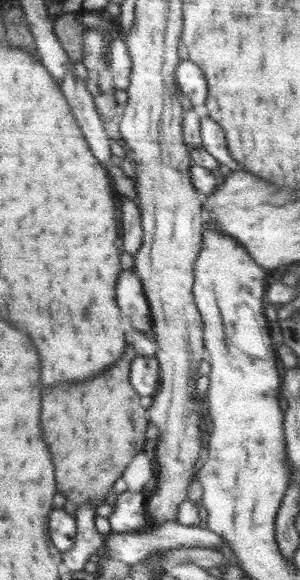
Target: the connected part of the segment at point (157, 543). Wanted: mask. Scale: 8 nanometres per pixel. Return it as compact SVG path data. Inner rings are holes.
M174 520L164 522L164 524L142 533L112 532L107 539L108 550L106 550L105 556L127 564L142 562L150 552L155 552L156 550L166 551L172 548L189 547L215 548L217 545L221 545L226 549L225 540L220 539L220 535L216 535L216 533L212 533L207 529L202 529L202 527L183 525Z

